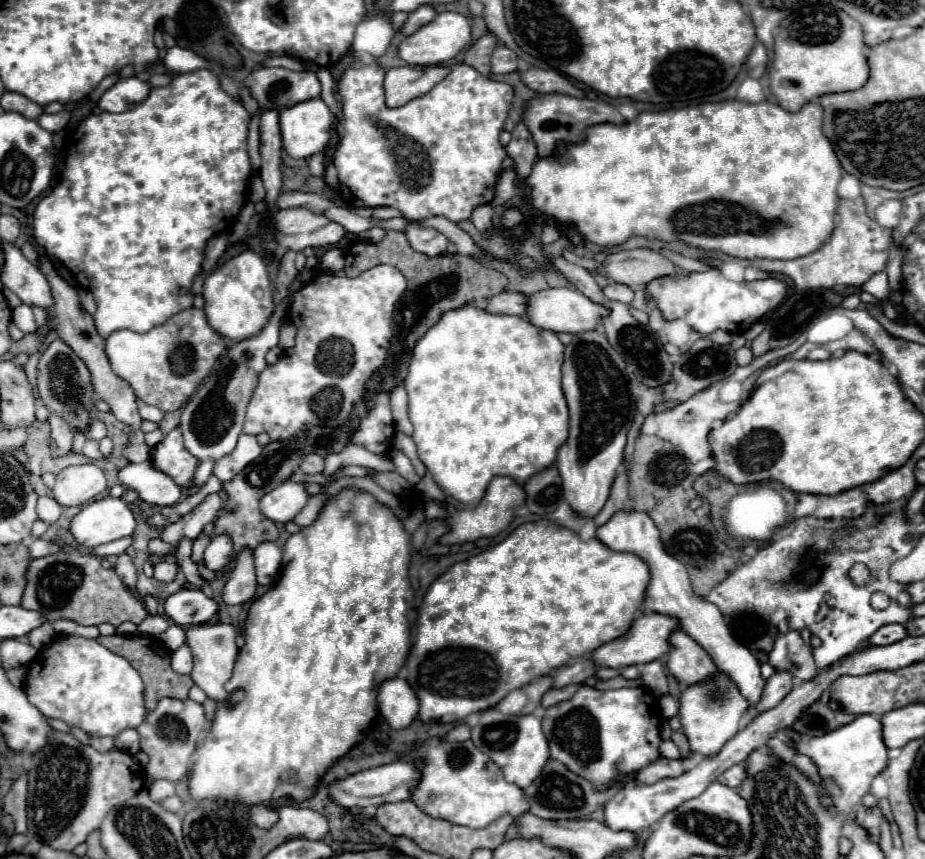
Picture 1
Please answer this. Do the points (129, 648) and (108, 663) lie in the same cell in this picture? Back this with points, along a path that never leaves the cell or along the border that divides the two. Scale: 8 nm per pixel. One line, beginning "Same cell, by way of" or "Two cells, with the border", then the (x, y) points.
Two cells, with the border (96, 639), (102, 646), (108, 648), (110, 652), (128, 660), (132, 668), (138, 671), (144, 685), (143, 695), (147, 711)

